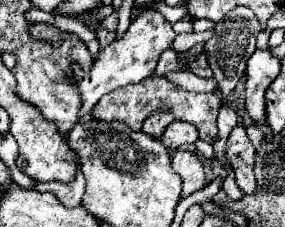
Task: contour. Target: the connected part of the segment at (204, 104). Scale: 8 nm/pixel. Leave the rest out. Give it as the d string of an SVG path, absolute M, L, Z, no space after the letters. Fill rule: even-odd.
M146 77L146 81L138 83L138 85L126 85L122 87L122 93L120 97L116 93L110 93L108 95L108 101L106 97L102 101L98 101L98 117L104 119L104 121L112 121L112 119L118 119L122 117L122 121L134 129L134 131L140 131L142 127L142 121L156 109L172 109L174 117L176 119L182 119L182 121L188 121L188 123L194 123L200 131L200 139L212 143L214 137L216 137L216 117L218 117L218 111L222 107L222 101L220 97L216 97L214 93L202 93L202 95L196 95L196 93L188 93L180 87L176 87L174 83L166 81L164 77ZM116 97L116 101L114 101ZM122 103L122 105L120 105ZM122 107L122 115L114 115L118 109Z

